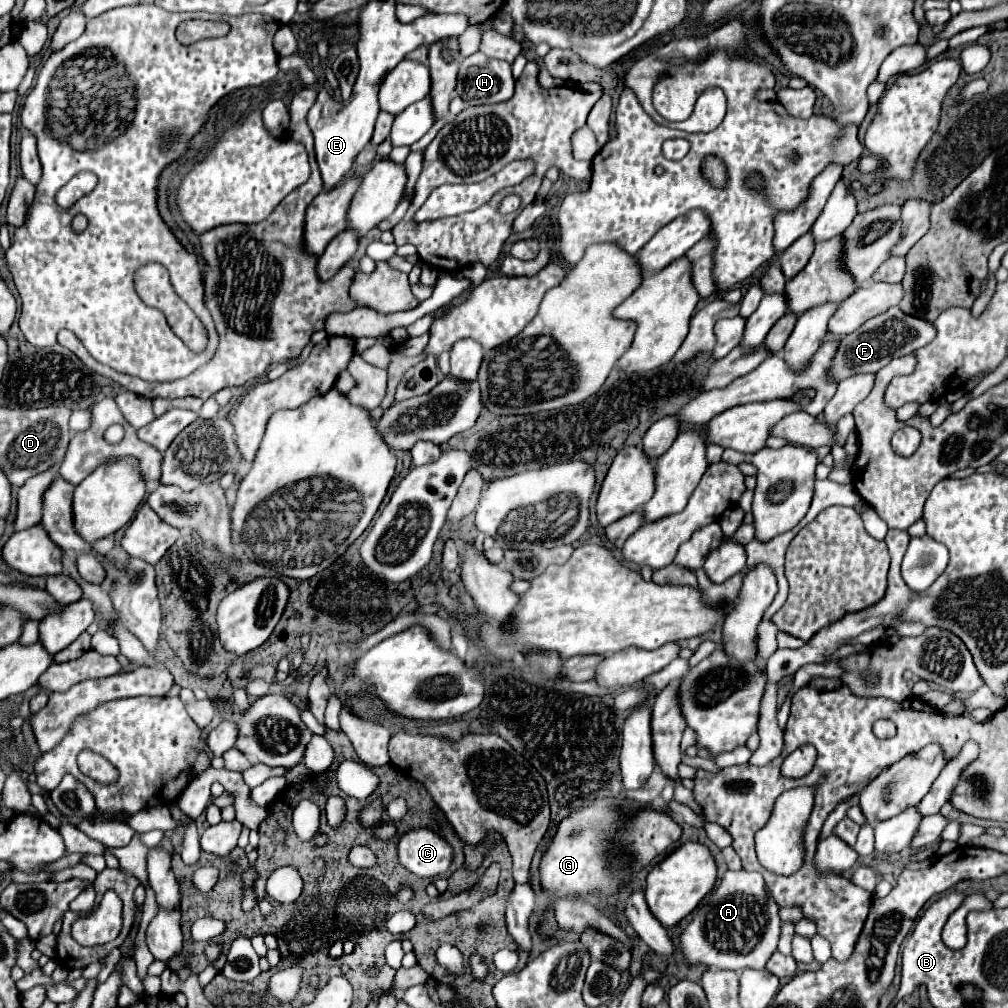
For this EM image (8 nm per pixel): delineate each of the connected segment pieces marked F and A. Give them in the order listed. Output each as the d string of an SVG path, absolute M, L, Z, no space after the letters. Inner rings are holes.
M891 307L889 311L869 319L865 325L861 325L857 331L841 337L837 353L831 361L831 367L827 371L827 377L831 383L841 383L847 377L859 375L859 373L877 373L881 367L885 367L893 357L903 357L913 353L915 349L927 345L935 337L933 323L921 321L917 317L909 317L897 307Z
M725 871L719 885L697 905L693 921L681 933L683 959L689 965L707 965L717 969L741 971L745 967L763 969L767 959L777 951L781 933L779 905L767 893L761 873L755 871ZM747 941L753 941L747 953Z

